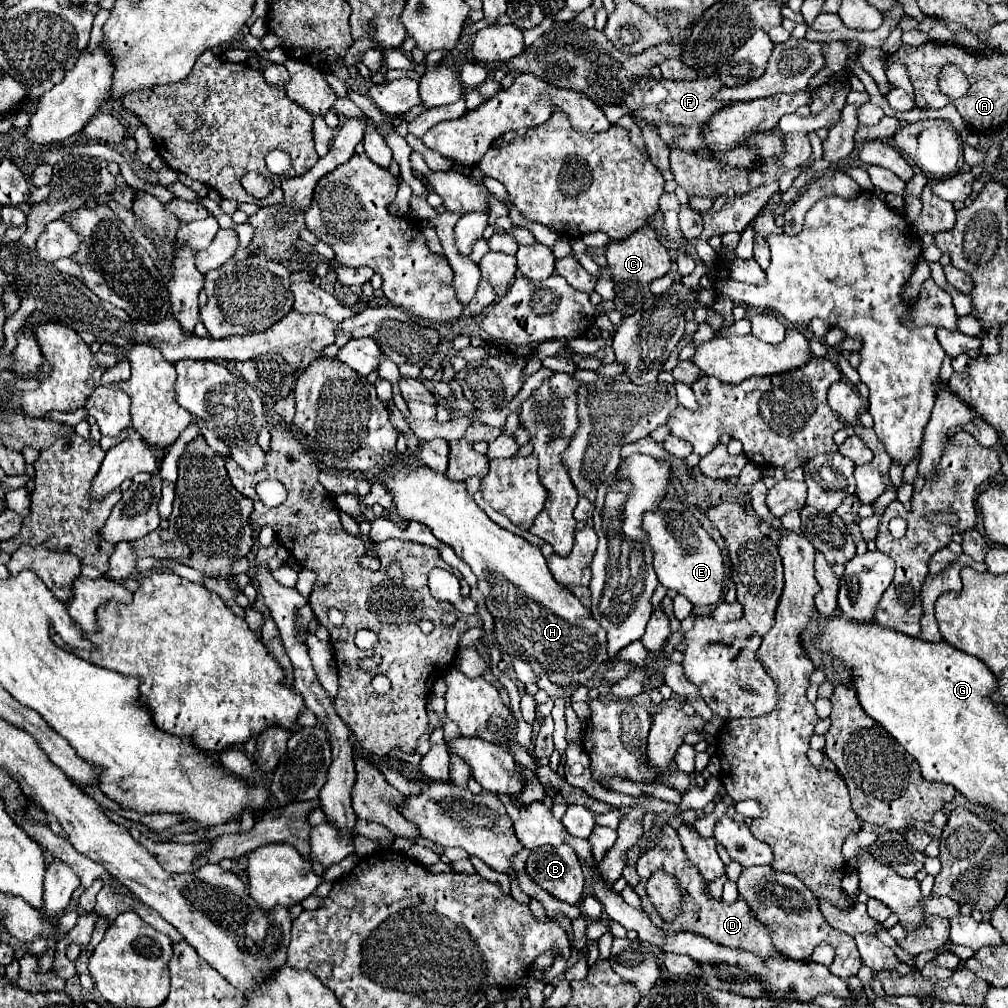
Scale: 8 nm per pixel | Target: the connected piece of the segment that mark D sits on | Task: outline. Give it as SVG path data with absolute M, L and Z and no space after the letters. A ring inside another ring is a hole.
M665 824L661 828L661 840L657 846L653 846L651 850L647 850L635 864L637 868L637 874L641 876L641 882L633 888L639 898L641 898L641 906L643 910L647 912L647 916L651 918L651 922L661 928L667 936L673 936L677 932L695 932L699 936L705 936L709 938L711 942L715 944L721 944L721 946L729 946L729 948L737 948L737 950L747 950L747 952L753 952L761 958L769 958L769 956L781 956L781 952L773 946L773 940L771 940L771 930L765 928L765 924L761 924L755 914L751 912L749 904L739 898L735 900L733 904L723 904L723 900L715 900L709 892L707 892L707 882L705 878L701 876L699 868L695 868L681 842L679 842L679 836L677 836L677 830L671 826L671 824ZM653 870L665 870L673 876L677 876L681 880L681 890L683 890L683 896L685 896L685 908L683 908L683 914L681 914L681 920L677 920L677 924L665 924L661 918L657 918L657 912L653 908L653 904L649 902L647 894L645 894L645 880L653 874Z

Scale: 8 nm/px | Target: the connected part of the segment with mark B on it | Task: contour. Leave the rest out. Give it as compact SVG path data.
M561 844L559 848L541 846L531 850L525 868L531 880L557 900L579 904L585 876L581 862L569 844Z

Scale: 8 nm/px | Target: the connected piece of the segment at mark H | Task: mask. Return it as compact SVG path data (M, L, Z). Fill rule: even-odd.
M395 464L389 472L389 478L383 484L393 498L397 514L403 520L413 520L429 526L437 540L449 544L457 552L457 556L471 566L473 574L479 580L477 588L485 596L485 606L495 620L495 640L507 654L521 656L533 668L535 674L543 670L549 676L549 680L559 686L585 684L589 680L589 662L597 662L597 658L601 656L601 650L607 642L606 632L591 616L577 618L577 612L587 612L587 608L583 608L583 604L565 586L557 584L537 546L531 546L523 538L509 534L505 528L499 528L473 502L465 482L453 482L445 474L435 472L425 464Z

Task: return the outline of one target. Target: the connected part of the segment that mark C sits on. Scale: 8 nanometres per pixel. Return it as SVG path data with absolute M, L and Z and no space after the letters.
M645 226L641 230L637 230L635 234L631 234L627 240L621 240L621 242L611 242L605 250L605 256L607 256L607 270L613 278L613 282L617 284L615 286L615 306L617 310L621 310L623 316L631 316L635 314L637 310L641 310L643 302L651 296L649 294L649 284L655 280L655 278L661 278L669 272L671 268L671 258L669 258L669 250L655 238L655 232L653 228Z

